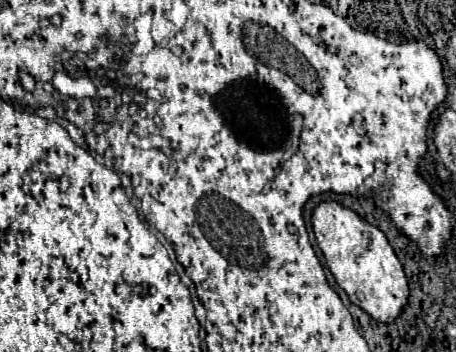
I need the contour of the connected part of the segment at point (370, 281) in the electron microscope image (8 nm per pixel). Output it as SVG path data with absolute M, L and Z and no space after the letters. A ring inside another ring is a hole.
M336 201L320 203L314 209L312 227L328 269L332 271L336 283L346 291L350 301L364 309L374 321L394 323L408 305L410 291L404 267L384 233Z

